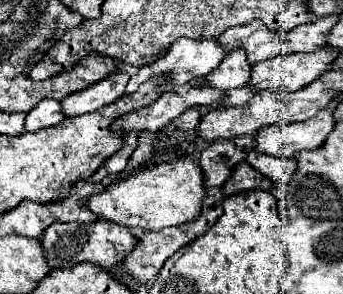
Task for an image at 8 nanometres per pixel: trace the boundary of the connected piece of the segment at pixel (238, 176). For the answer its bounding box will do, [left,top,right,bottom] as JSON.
[223,163,275,197]

